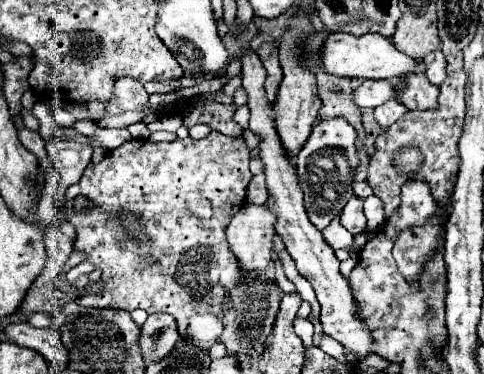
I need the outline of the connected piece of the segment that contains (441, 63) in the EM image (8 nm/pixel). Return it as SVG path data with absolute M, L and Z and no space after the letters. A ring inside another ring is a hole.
M434 50L424 56L424 66L426 66L426 76L432 84L440 84L446 78L446 58L442 50Z

